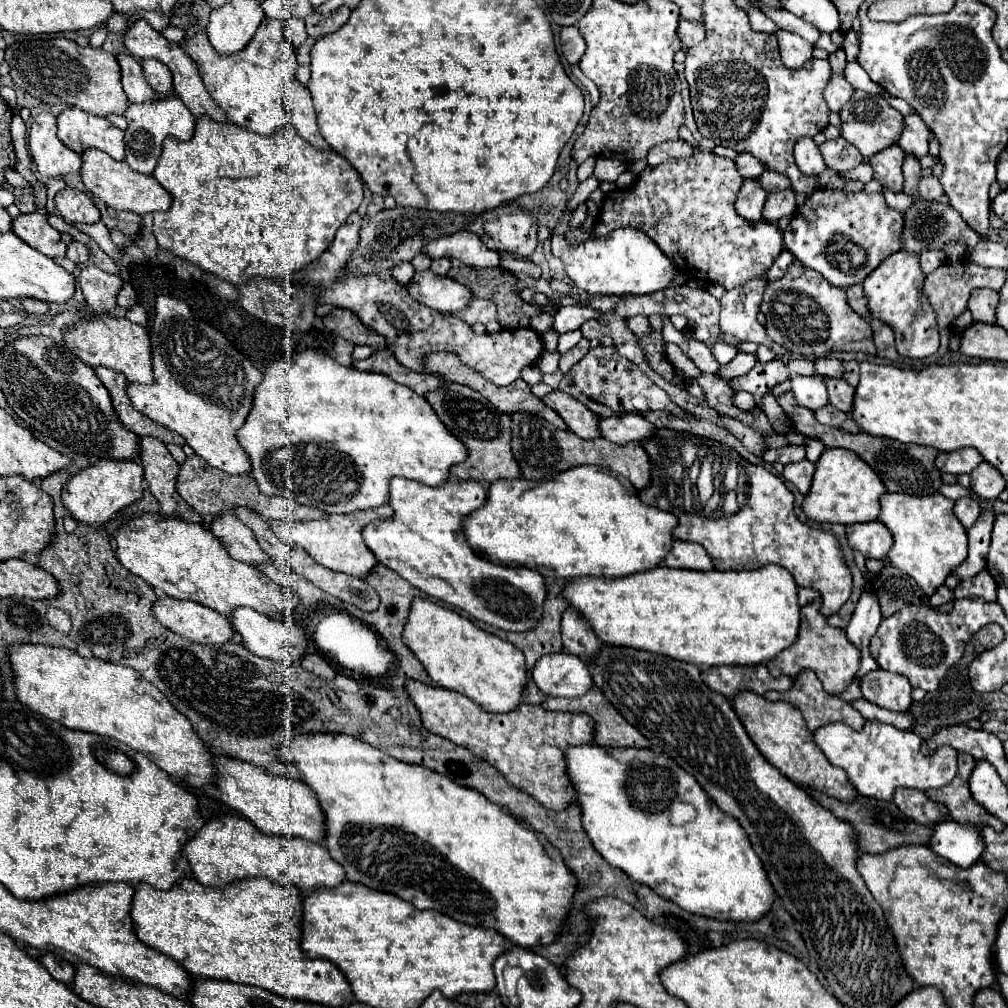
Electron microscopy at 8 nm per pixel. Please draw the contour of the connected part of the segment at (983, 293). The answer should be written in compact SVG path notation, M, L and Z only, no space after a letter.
M978 288L972 292L968 300L968 310L972 312L976 322L986 322L986 324L996 324L996 306L998 306L1000 294L996 290L988 288Z

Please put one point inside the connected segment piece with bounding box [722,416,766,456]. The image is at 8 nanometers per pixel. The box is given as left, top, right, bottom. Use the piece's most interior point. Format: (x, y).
(752, 440)

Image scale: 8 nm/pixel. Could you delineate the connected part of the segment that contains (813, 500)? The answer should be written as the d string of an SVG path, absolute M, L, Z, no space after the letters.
M826 448L816 462L816 472L812 488L804 500L804 512L814 522L838 522L838 524L856 524L876 520L880 514L880 496L886 494L886 488L880 476L852 450L844 448Z

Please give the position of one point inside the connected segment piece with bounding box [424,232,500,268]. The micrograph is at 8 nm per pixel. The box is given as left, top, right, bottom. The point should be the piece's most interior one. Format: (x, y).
(462, 245)

